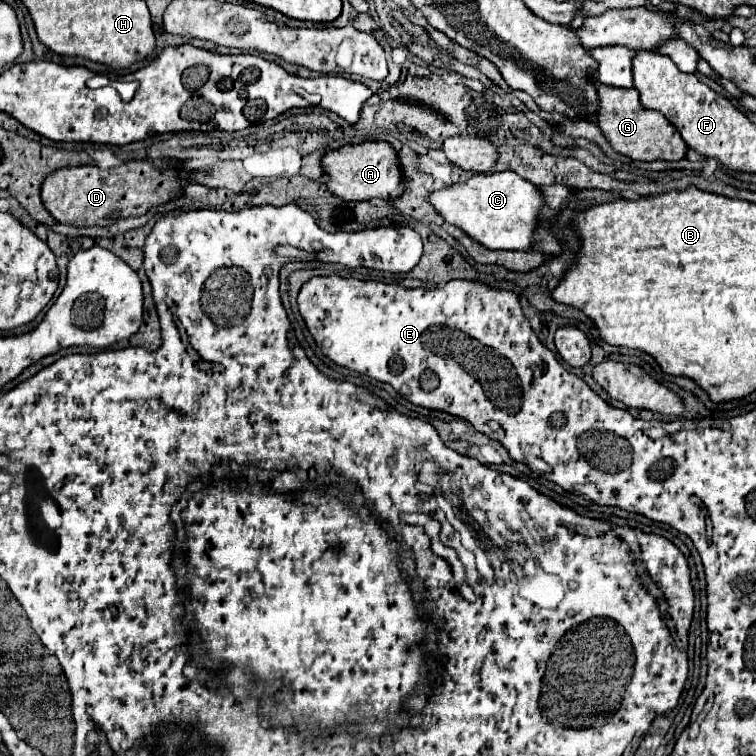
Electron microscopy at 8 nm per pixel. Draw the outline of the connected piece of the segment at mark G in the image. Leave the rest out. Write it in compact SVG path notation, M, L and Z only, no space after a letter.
M589 77L587 81L597 87L597 95L599 95L599 107L595 117L597 127L601 129L601 133L605 135L605 139L617 153L627 155L631 159L639 159L639 161L657 161L657 159L677 161L685 157L687 147L679 131L661 113L645 111L639 103L639 95L635 87L631 89L609 87L609 85L601 85L593 77Z

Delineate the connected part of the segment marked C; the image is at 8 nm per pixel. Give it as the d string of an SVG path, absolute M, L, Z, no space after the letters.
M513 171L503 173L477 173L465 183L455 183L429 195L431 205L451 225L463 229L471 239L479 241L487 249L509 249L509 251L531 251L535 227L539 223L541 207L545 197L539 187L521 179Z

